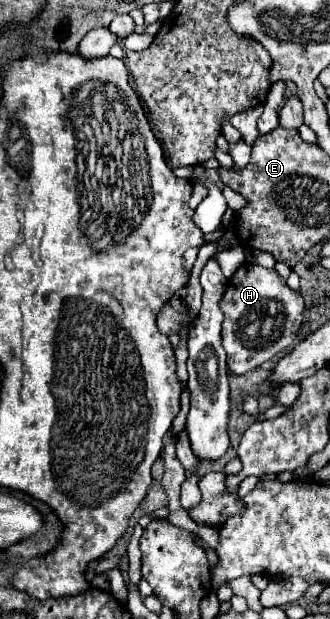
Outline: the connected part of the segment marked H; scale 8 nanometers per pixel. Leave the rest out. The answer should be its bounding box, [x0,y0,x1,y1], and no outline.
[220,263,304,375]

